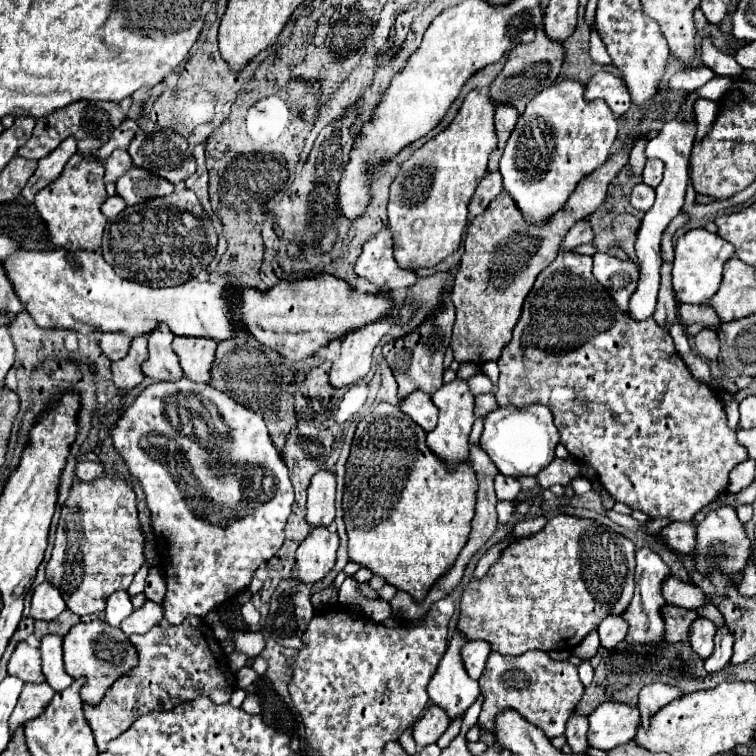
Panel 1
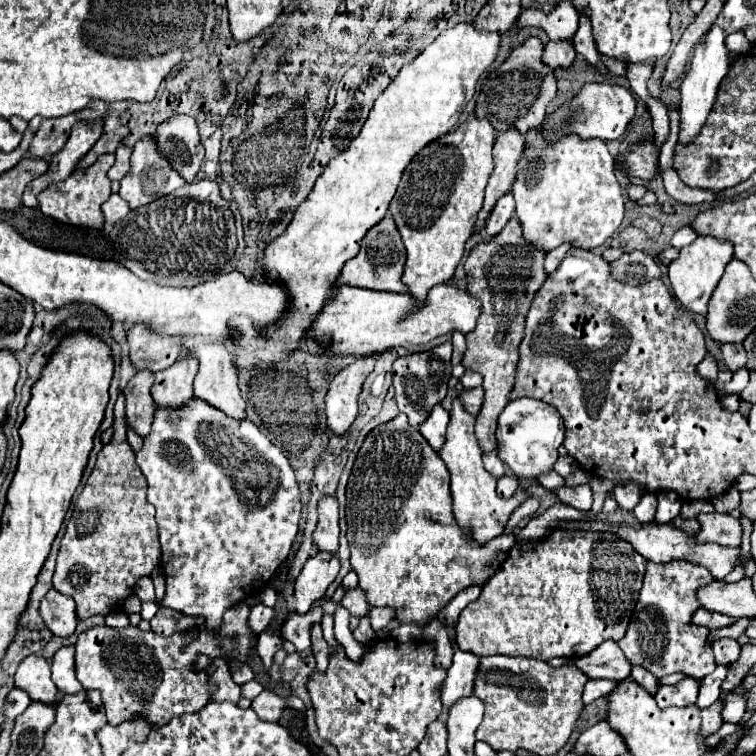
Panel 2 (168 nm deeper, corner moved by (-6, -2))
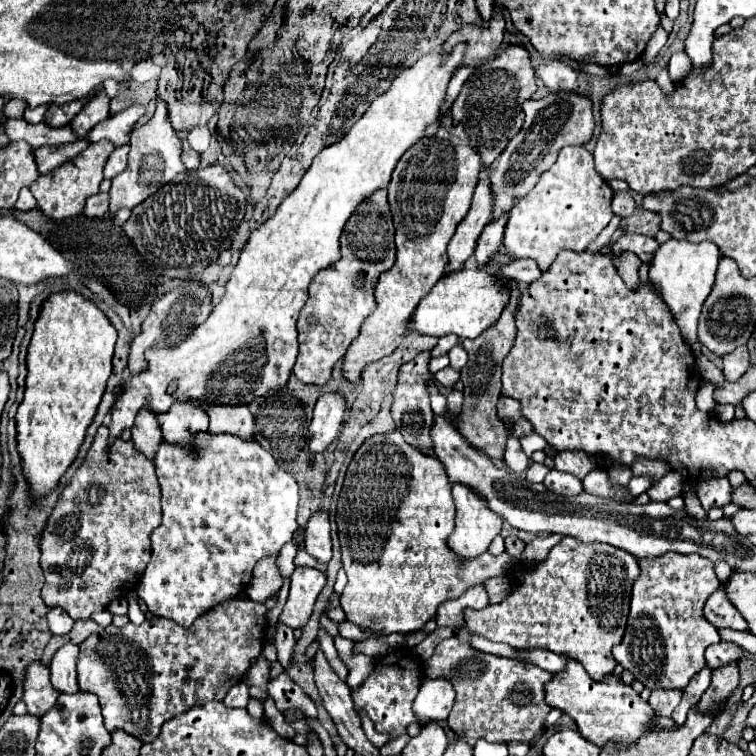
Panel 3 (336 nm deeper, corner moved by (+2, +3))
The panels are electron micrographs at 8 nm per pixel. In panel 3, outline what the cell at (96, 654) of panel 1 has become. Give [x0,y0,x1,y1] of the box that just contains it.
[78,599,268,743]

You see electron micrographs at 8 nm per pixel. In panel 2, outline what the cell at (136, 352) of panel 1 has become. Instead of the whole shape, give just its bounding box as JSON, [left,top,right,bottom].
[124,370,154,438]

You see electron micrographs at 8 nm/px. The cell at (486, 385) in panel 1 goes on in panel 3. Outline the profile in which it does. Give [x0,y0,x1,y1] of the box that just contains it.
[448,343,468,371]

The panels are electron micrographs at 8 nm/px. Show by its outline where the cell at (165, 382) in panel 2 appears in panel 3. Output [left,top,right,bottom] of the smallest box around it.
[156,399,208,447]

